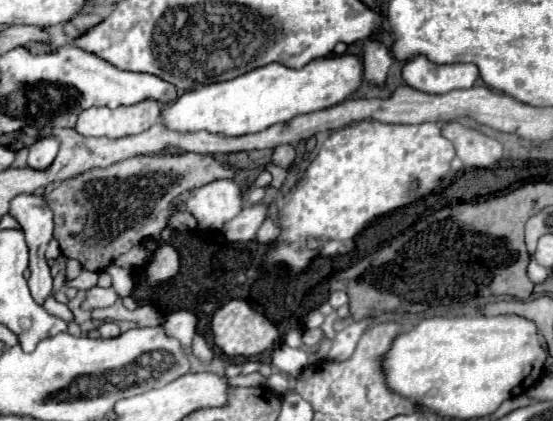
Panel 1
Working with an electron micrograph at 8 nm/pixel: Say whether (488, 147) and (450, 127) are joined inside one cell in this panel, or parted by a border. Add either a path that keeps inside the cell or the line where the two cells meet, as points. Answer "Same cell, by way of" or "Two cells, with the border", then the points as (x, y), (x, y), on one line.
Same cell, by way of (477, 140)

